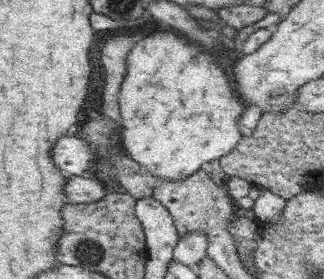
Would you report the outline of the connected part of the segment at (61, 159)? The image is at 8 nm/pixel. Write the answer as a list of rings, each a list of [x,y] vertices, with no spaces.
[[[64,137],[58,141],[58,145],[52,151],[54,163],[66,174],[66,178],[71,176],[81,176],[88,172],[95,171],[97,154],[86,139],[74,137]]]

